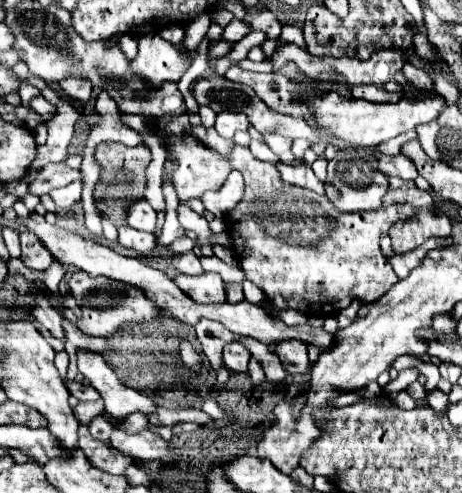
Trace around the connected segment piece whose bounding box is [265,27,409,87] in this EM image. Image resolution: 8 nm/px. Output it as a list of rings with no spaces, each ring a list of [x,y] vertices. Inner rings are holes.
[[[283,29],[283,33],[279,35],[279,41],[283,41],[283,45],[281,45],[281,49],[279,51],[275,51],[275,55],[271,57],[271,59],[265,59],[267,63],[271,63],[271,69],[273,69],[273,73],[277,73],[279,69],[283,69],[283,67],[287,67],[287,65],[295,65],[303,75],[307,75],[307,77],[311,77],[311,79],[317,79],[317,77],[321,77],[321,79],[341,79],[341,81],[345,81],[345,83],[349,83],[349,85],[377,85],[377,87],[383,87],[387,81],[391,81],[393,79],[393,75],[395,75],[395,71],[399,71],[409,59],[403,55],[399,55],[399,51],[379,51],[379,53],[375,53],[369,61],[357,61],[357,59],[347,59],[347,57],[343,57],[343,59],[335,59],[335,57],[317,57],[317,55],[311,55],[305,47],[301,47],[301,45],[297,45],[295,41],[293,41],[293,37],[295,37],[295,29]]]

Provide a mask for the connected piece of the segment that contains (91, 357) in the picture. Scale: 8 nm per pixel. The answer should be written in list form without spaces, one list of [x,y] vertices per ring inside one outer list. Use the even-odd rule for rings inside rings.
[[[79,349],[77,365],[79,365],[79,371],[91,381],[91,385],[101,393],[101,399],[105,401],[105,411],[115,421],[121,421],[127,415],[137,411],[143,415],[153,415],[159,409],[153,397],[123,385],[101,355]]]

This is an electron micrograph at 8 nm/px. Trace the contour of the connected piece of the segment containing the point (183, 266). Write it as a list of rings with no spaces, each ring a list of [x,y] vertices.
[[[195,253],[175,255],[175,257],[173,257],[173,267],[175,267],[179,273],[185,273],[185,275],[189,276],[197,276],[203,273],[200,259],[195,257]]]

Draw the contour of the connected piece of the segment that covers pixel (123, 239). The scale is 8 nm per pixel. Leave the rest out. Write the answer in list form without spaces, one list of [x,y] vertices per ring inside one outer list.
[[[119,227],[119,243],[127,249],[135,249],[141,255],[151,255],[157,247],[155,243],[155,235],[145,233],[145,231],[137,231],[133,227]]]

